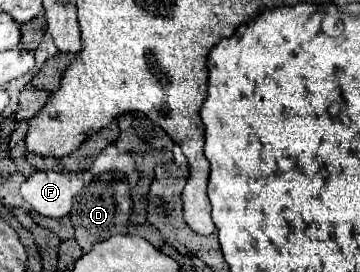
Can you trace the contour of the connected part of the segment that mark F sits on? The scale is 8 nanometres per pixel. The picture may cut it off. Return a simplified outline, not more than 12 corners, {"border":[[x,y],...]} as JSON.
{"border":[[36,172],[20,196],[42,216],[64,218],[82,174]]}

